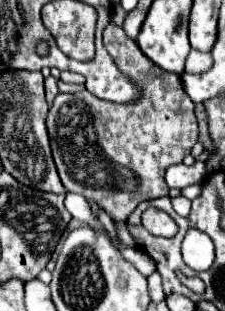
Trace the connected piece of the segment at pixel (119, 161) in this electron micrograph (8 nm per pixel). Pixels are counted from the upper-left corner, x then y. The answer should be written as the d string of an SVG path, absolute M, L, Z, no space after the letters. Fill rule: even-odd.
M109 23L105 27L103 45L107 53L115 59L121 73L137 81L137 85L143 89L143 97L137 103L119 105L93 97L87 91L69 93L69 95L59 93L53 101L53 107L49 109L47 129L51 137L53 159L63 187L67 191L81 193L83 197L97 201L99 207L103 207L113 217L113 221L119 223L119 221L127 221L129 213L133 213L133 209L141 201L165 197L169 193L169 187L165 183L165 171L167 167L181 163L183 157L197 143L197 117L195 117L195 105L181 85L181 75L165 73L165 69L157 69L157 65L153 65L153 61L149 61L149 57L141 53L139 45L133 39L129 39L119 25Z

